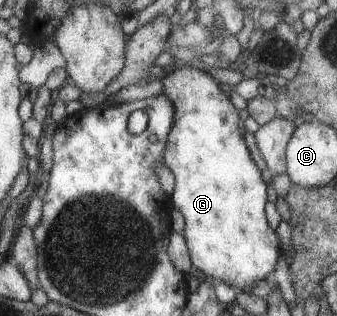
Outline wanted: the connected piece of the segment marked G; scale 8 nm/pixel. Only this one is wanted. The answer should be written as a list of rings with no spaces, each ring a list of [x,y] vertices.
[[[177,61],[171,74],[160,79],[164,94],[174,106],[174,122],[170,126],[166,146],[162,150],[162,162],[174,178],[171,206],[182,214],[182,238],[188,248],[192,270],[212,276],[229,284],[237,291],[248,291],[254,282],[271,278],[278,256],[282,254],[276,232],[268,225],[264,204],[272,198],[271,189],[264,185],[260,172],[244,143],[246,129],[229,96],[220,90],[220,84],[205,71]]]

